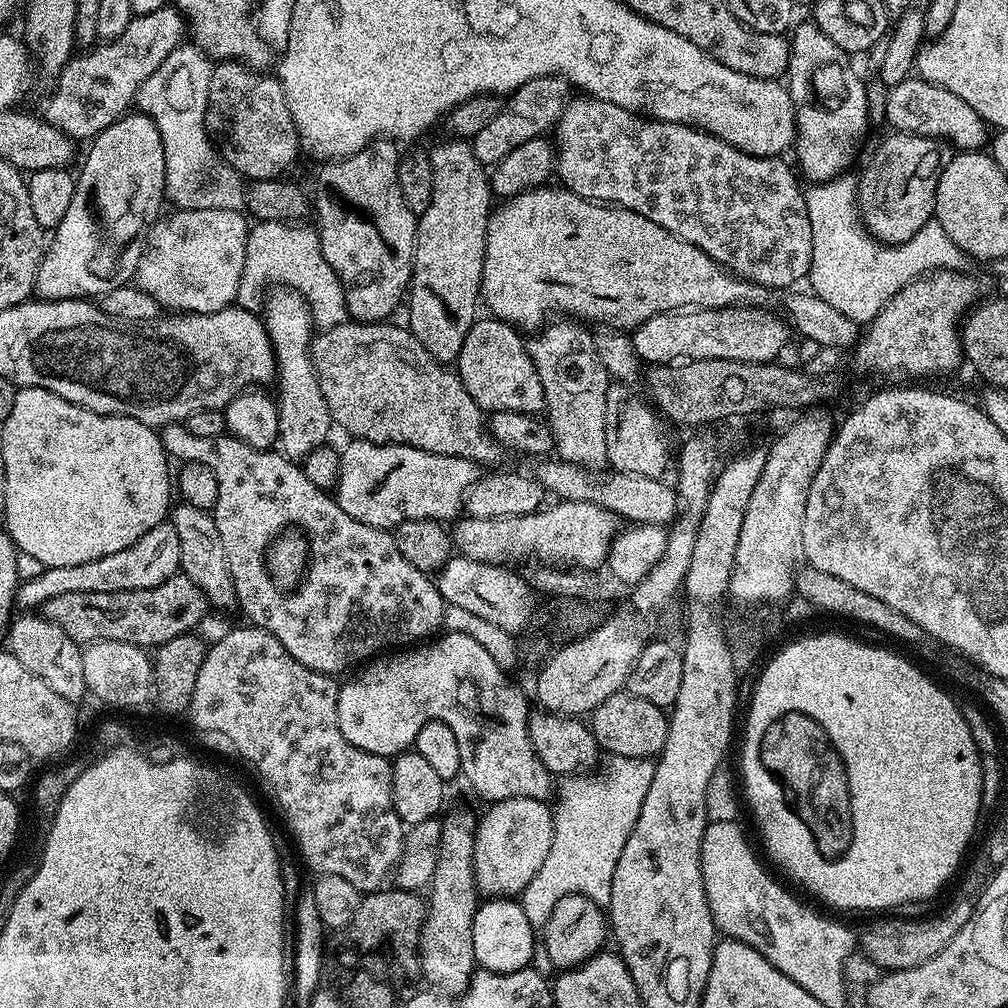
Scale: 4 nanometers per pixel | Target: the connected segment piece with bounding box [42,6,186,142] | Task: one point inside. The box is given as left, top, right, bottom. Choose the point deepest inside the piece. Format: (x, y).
(92, 91)

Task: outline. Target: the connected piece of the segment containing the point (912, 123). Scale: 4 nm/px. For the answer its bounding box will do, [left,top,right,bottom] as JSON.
[884,78,990,150]

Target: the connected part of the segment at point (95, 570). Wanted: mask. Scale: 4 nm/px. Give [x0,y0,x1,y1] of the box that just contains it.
[16,522,180,610]

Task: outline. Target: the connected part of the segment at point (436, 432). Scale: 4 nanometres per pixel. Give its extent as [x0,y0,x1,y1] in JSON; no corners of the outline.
[312,322,502,466]

